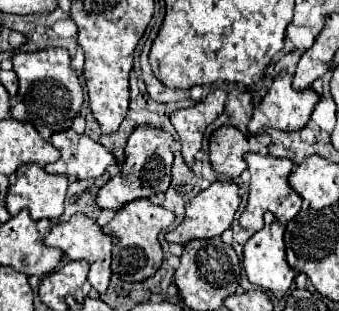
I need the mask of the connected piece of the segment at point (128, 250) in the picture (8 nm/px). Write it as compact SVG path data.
M133 200L125 204L121 210L117 210L113 220L107 226L103 226L105 234L117 238L117 246L113 246L111 270L127 282L143 282L145 278L153 276L163 260L163 250L159 246L157 236L161 230L169 228L173 220L175 214L171 210L155 206L149 200Z

